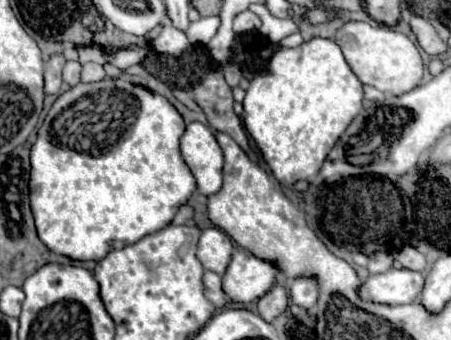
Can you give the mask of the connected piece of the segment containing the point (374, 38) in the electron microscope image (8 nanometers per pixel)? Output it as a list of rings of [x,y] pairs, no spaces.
[[[349,21],[337,31],[335,41],[341,45],[349,67],[363,85],[371,85],[389,95],[403,95],[415,89],[423,79],[425,67],[419,49],[413,45],[411,39],[397,31],[371,27],[369,23],[361,21]]]

